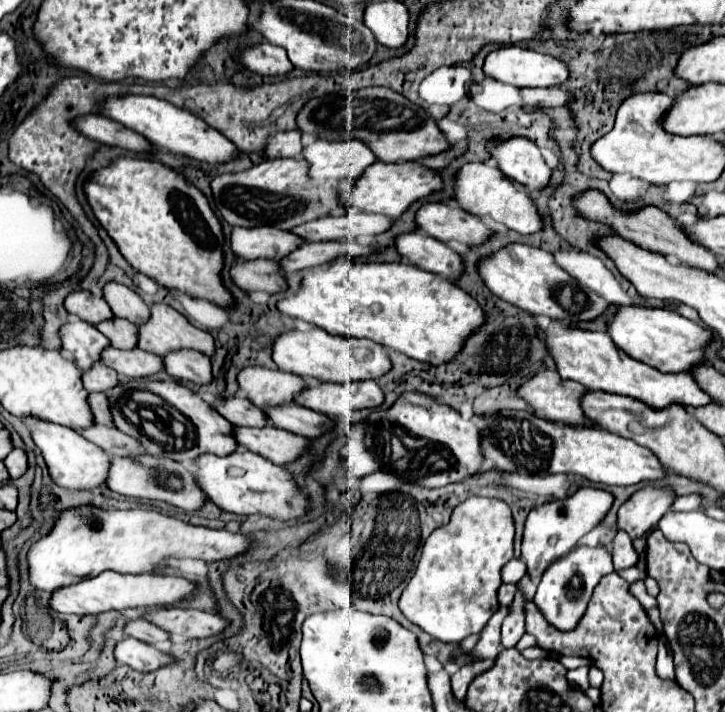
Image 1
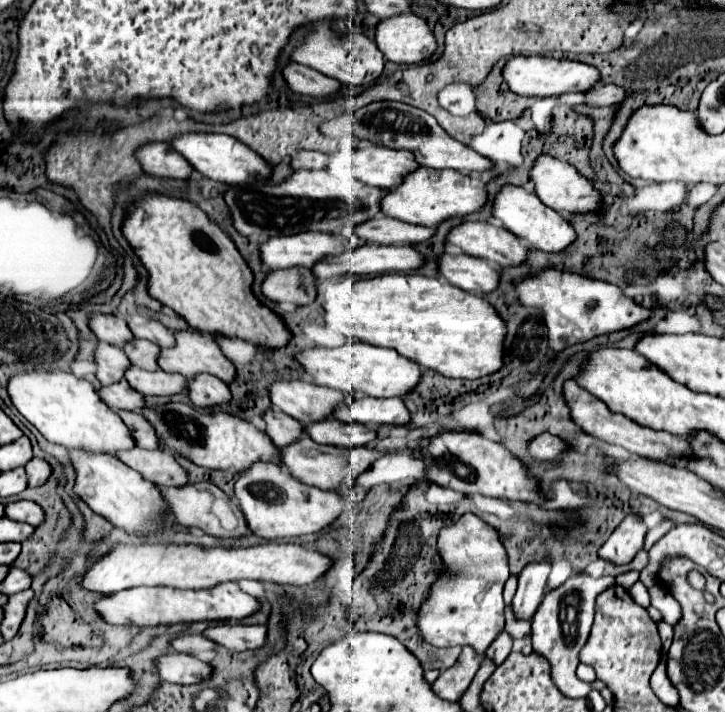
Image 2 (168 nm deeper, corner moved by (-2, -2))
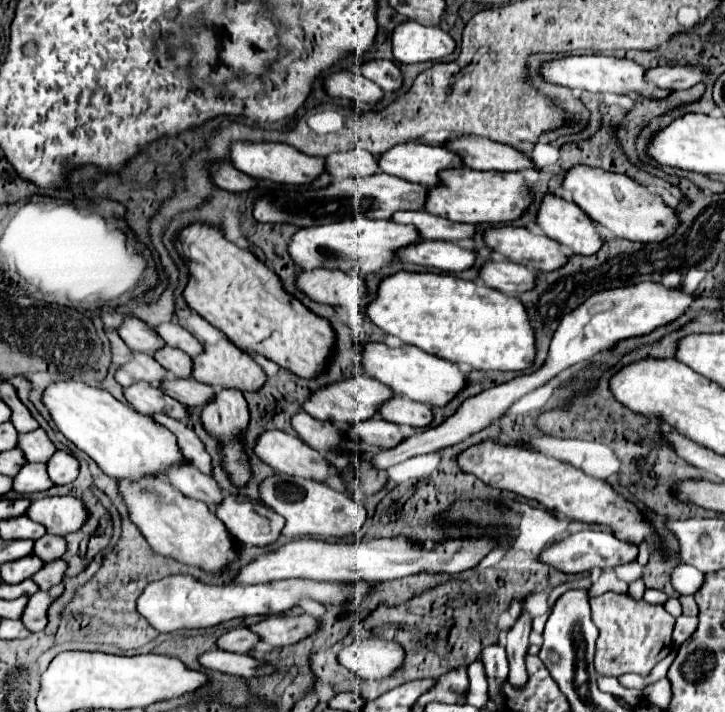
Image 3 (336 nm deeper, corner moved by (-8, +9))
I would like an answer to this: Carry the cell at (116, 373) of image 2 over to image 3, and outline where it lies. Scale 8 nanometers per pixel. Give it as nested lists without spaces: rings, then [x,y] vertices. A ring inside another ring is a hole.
[[[131,352],[131,360],[115,370],[115,380],[121,386],[133,384],[135,380],[143,380],[143,382],[157,386],[159,380],[163,378],[167,378],[165,368],[157,364],[153,356],[147,356],[143,352]]]

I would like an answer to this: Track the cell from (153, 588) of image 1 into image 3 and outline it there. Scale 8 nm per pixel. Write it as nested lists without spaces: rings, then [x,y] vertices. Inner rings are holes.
[[[175,574],[149,582],[137,598],[137,612],[159,632],[173,632],[183,628],[207,628],[219,622],[241,616],[271,616],[281,614],[297,604],[297,598],[311,598],[321,604],[363,598],[369,590],[367,582],[357,584],[331,584],[331,582],[305,582],[305,580],[275,580],[265,584],[205,584],[189,574]]]

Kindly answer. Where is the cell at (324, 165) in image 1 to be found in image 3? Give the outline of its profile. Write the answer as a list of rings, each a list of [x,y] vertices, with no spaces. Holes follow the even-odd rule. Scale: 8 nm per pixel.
[[[403,142],[379,156],[379,168],[385,174],[399,176],[407,182],[435,186],[437,172],[443,168],[461,166],[461,160],[443,146],[431,146],[423,142]]]

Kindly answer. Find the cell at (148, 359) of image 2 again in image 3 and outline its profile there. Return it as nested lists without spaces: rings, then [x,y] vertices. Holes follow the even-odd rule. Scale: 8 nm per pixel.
[[[163,346],[155,352],[153,358],[173,376],[179,376],[179,378],[189,378],[191,376],[191,358],[183,350]]]

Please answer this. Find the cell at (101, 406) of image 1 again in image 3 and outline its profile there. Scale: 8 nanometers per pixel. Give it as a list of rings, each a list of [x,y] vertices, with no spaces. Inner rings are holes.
[[[153,414],[151,418],[155,418],[159,424],[163,424],[165,428],[169,428],[173,432],[173,436],[177,438],[177,446],[187,462],[195,464],[201,472],[211,474],[211,456],[205,452],[201,440],[195,436],[195,432],[185,426],[185,422],[169,418],[165,414]]]

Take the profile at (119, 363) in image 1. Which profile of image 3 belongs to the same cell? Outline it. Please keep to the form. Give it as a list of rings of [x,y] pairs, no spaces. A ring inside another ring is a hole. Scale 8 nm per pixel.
[[[165,378],[159,388],[185,406],[203,406],[215,394],[213,386],[201,384],[193,378]]]

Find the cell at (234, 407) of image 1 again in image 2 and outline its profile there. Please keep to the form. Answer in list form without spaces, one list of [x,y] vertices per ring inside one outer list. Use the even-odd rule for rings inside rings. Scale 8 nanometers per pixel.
[[[281,409],[267,411],[263,419],[267,423],[267,429],[265,429],[267,435],[279,447],[285,447],[285,443],[293,443],[293,439],[301,439],[301,435],[305,435],[303,423],[299,423],[297,419],[293,421],[293,417],[281,413]]]

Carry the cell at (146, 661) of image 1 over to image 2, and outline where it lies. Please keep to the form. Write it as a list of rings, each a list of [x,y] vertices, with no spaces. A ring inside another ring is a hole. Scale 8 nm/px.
[[[171,653],[171,655],[159,657],[159,675],[167,683],[177,683],[177,685],[201,683],[209,679],[211,673],[213,673],[213,667],[193,655]]]

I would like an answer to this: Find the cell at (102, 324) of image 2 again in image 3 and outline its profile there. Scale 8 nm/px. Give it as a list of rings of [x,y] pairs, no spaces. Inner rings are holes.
[[[127,316],[123,318],[121,326],[117,328],[121,340],[135,352],[147,352],[147,354],[153,354],[155,350],[159,350],[161,346],[165,346],[163,338],[151,330],[145,322],[141,322],[139,318],[135,316]]]

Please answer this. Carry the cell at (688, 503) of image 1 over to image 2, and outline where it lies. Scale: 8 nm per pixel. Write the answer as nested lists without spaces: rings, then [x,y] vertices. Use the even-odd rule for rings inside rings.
[[[661,521],[655,529],[651,529],[651,531],[645,535],[645,545],[643,545],[643,549],[649,551],[649,549],[653,547],[653,543],[655,543],[657,539],[661,539],[661,537],[671,529],[671,527],[673,527],[671,521]]]

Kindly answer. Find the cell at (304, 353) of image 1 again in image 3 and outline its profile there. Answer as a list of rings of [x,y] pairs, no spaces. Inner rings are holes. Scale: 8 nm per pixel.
[[[367,342],[363,346],[363,372],[371,378],[377,378],[381,384],[391,388],[397,396],[423,402],[429,406],[445,406],[465,384],[465,374],[459,366],[431,356],[417,346],[391,348],[383,342]]]

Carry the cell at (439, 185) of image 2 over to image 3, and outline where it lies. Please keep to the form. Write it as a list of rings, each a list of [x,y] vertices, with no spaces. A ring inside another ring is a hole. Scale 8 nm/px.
[[[459,166],[439,172],[439,184],[437,188],[433,186],[427,190],[427,204],[423,204],[423,210],[453,222],[497,224],[519,218],[521,212],[527,208],[529,200],[531,198],[525,180],[517,172],[483,172],[469,166]]]

